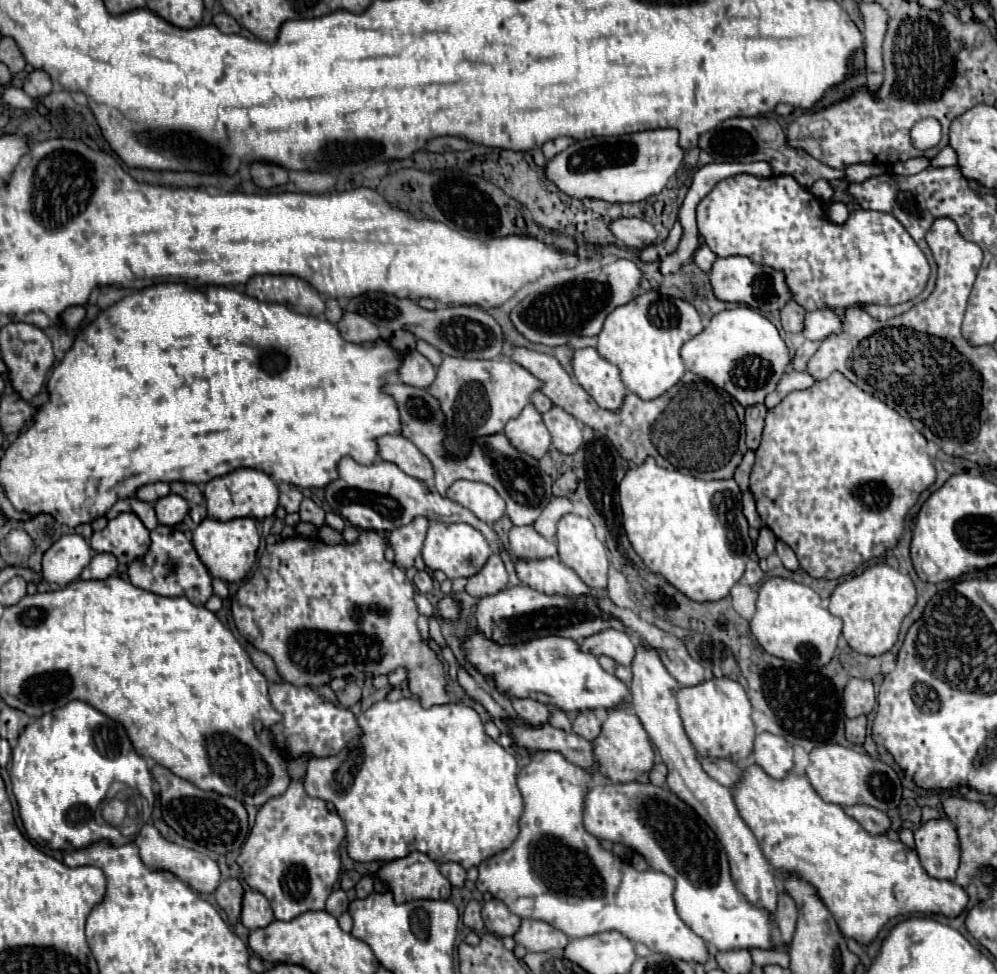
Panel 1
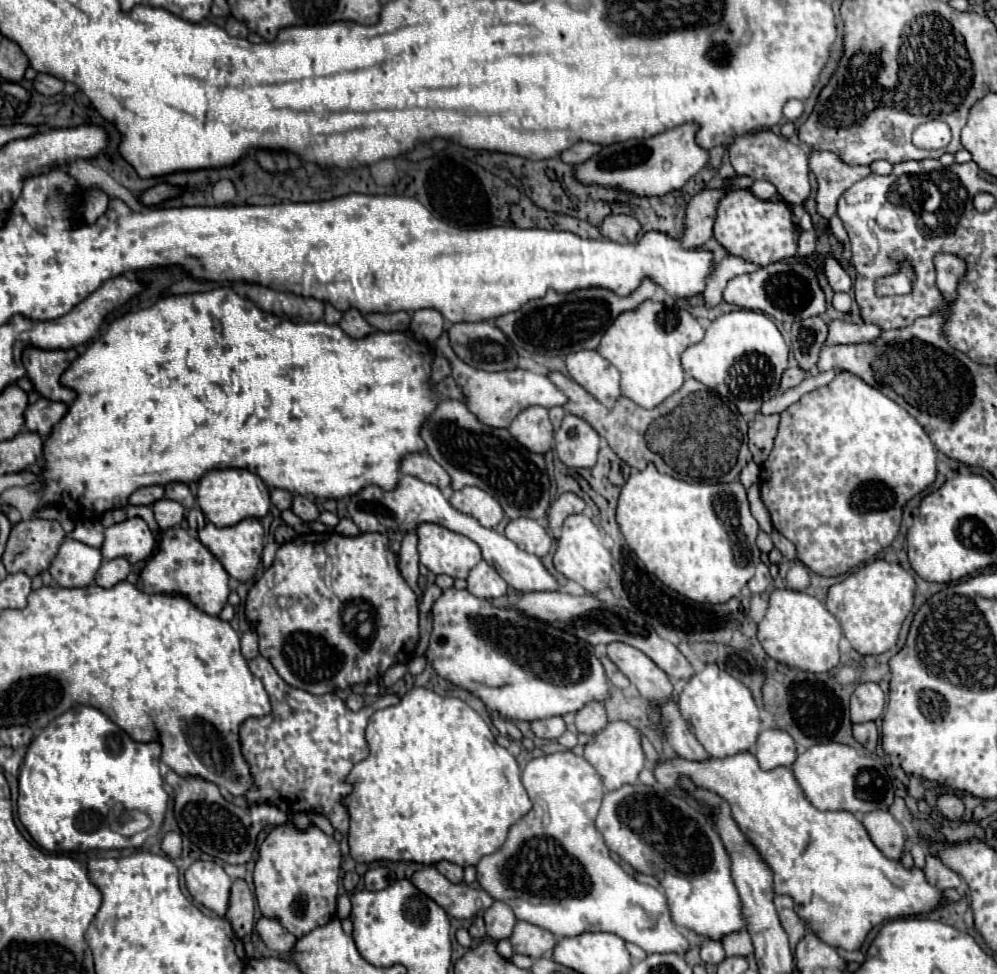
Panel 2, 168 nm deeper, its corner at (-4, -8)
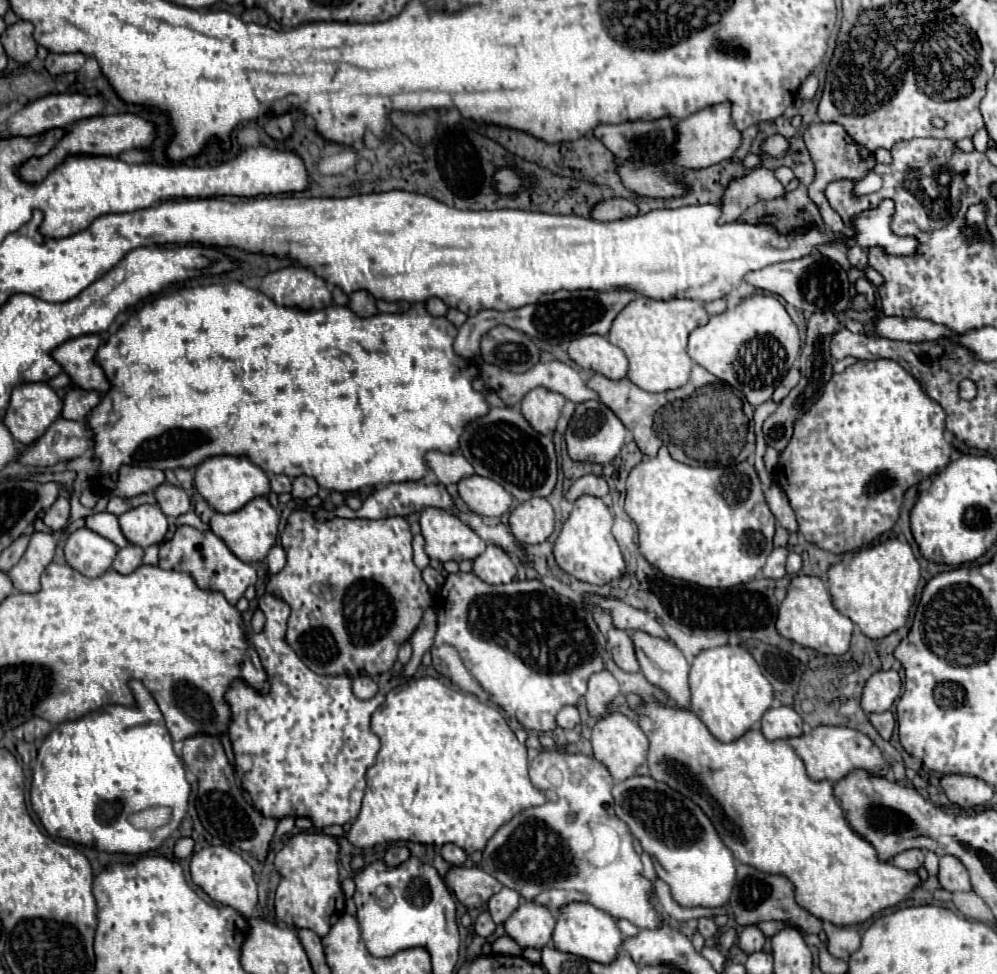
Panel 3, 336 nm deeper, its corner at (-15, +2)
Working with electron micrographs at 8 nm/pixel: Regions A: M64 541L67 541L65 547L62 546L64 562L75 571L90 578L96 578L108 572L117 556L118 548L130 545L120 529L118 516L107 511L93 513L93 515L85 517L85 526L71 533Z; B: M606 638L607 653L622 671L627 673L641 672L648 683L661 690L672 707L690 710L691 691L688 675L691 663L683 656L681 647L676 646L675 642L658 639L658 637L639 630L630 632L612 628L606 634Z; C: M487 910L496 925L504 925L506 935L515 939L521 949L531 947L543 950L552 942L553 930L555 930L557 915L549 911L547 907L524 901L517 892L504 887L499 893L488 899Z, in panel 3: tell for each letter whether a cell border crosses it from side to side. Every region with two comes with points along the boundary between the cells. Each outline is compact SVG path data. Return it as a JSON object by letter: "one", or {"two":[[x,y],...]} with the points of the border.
{"A":{"two":[[84,527],[90,528],[108,538],[117,548]]},"B":{"two":[[631,632],[632,647],[640,671]]},"C":{"two":[[522,900],[513,912],[504,924]]}}

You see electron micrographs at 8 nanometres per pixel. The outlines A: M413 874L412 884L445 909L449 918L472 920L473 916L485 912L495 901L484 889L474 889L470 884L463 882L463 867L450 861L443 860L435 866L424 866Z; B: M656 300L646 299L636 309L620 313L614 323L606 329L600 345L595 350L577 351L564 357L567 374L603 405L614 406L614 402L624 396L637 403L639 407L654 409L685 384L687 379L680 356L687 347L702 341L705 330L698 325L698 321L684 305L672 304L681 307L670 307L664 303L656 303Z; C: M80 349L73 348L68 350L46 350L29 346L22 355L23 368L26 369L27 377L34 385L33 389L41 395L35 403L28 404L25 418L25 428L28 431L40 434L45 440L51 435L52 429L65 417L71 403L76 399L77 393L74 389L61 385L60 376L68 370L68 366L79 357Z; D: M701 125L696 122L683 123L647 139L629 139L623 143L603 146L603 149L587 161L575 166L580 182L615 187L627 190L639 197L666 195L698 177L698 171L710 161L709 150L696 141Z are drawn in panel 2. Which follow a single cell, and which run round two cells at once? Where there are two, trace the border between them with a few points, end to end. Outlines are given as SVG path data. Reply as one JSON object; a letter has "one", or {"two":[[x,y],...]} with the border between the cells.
{"A":{"two":[[435,866],[453,882],[463,882]]},"B":{"two":[[595,350],[619,373],[619,390],[621,395]]},"C":{"two":[[41,398],[45,397],[61,401],[68,406]]},"D":"one"}

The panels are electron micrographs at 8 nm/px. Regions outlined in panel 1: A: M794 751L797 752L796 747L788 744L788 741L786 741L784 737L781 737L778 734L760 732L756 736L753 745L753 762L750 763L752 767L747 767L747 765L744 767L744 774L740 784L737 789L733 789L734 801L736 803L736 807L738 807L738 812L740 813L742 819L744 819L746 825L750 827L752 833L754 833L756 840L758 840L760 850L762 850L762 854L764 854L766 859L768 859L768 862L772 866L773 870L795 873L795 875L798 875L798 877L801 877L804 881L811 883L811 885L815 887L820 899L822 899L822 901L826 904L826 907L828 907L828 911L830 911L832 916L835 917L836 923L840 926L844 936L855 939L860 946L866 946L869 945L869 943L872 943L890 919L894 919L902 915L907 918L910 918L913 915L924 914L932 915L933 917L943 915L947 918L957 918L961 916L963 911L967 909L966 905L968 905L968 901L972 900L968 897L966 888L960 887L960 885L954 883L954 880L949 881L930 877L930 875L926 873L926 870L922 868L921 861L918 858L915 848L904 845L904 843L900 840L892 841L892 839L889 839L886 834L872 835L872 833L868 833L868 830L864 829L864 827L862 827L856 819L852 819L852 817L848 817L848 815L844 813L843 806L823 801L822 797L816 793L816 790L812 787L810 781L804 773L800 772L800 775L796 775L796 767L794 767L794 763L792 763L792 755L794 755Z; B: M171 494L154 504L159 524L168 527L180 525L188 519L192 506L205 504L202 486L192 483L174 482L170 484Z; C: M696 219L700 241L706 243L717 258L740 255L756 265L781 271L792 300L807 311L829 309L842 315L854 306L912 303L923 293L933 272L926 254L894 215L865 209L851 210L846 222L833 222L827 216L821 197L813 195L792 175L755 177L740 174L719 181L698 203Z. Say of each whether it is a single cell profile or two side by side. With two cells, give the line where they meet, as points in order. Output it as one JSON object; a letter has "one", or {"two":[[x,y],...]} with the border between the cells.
{"A":{"two":[[753,762],[776,779],[782,778],[794,770]]},"B":{"two":[[171,493],[179,494],[191,506]]},"C":"one"}

